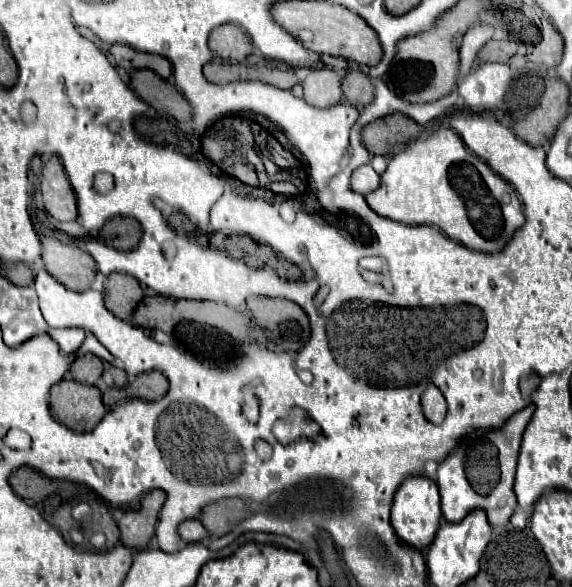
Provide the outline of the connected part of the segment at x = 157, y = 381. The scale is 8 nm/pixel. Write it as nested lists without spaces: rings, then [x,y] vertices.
[[[160,371],[140,373],[132,383],[128,383],[124,389],[108,389],[104,391],[104,403],[114,405],[120,399],[144,399],[144,401],[156,401],[164,397],[168,391],[168,379]]]

